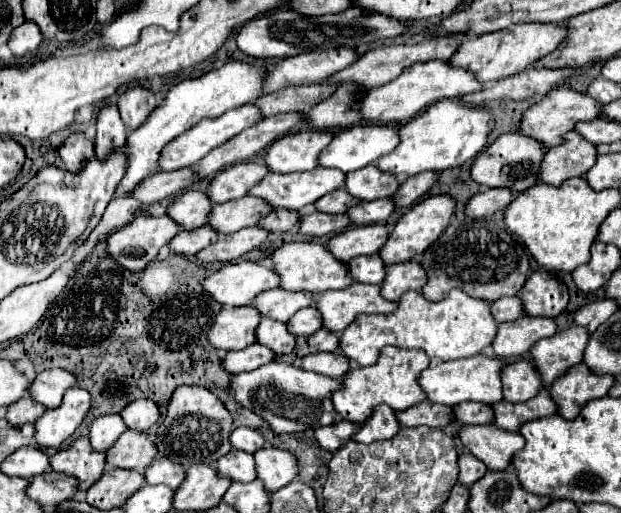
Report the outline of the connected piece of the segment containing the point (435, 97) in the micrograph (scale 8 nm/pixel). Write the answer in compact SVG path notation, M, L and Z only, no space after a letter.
M417 62L417 66L409 66L405 74L397 76L393 82L369 90L359 100L359 114L365 122L377 124L403 124L417 116L427 106L443 100L455 98L469 92L481 90L483 84L475 80L475 76L463 68L451 68L447 62Z

